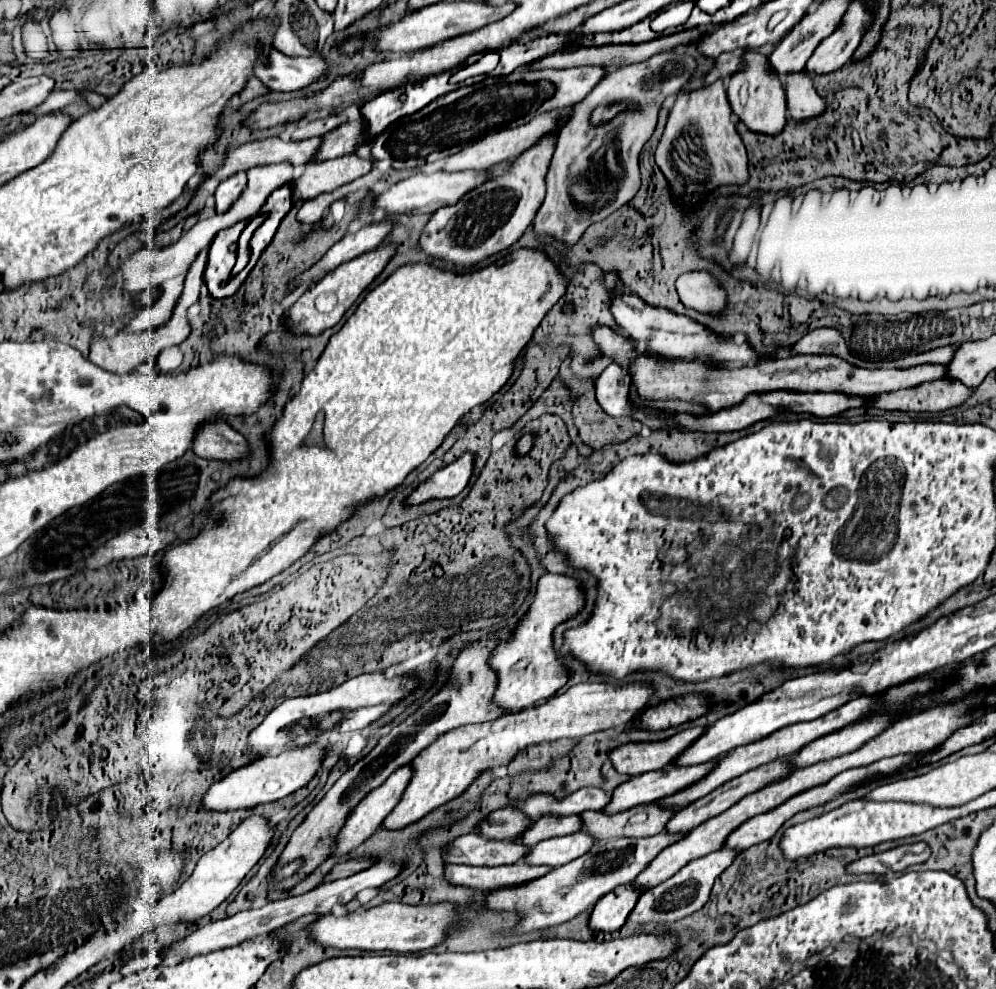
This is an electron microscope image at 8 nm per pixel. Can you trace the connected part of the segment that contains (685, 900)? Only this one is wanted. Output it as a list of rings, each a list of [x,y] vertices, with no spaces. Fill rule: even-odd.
[[[719,849],[715,853],[709,853],[705,857],[699,857],[691,863],[687,863],[671,879],[667,879],[667,881],[655,885],[653,889],[645,891],[639,897],[639,901],[633,909],[633,913],[629,915],[627,923],[643,923],[643,921],[647,921],[647,923],[651,923],[651,921],[653,923],[671,923],[671,921],[679,921],[679,919],[699,911],[709,899],[709,891],[713,887],[715,877],[719,873],[723,873],[723,869],[727,869],[739,853],[741,851],[737,851],[737,849]]]

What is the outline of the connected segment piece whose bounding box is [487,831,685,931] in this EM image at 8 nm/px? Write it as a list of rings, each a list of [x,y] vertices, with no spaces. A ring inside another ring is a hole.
[[[663,831],[659,835],[645,837],[639,841],[631,841],[631,839],[599,841],[597,845],[593,845],[591,853],[585,853],[583,857],[549,871],[545,877],[539,877],[519,887],[509,887],[509,889],[489,893],[487,905],[489,909],[507,909],[507,911],[523,913],[523,919],[519,923],[521,931],[561,925],[565,921],[571,921],[591,905],[595,905],[599,897],[607,895],[611,889],[633,881],[647,867],[647,863],[651,863],[665,847],[673,845],[683,837],[685,835],[681,833]]]

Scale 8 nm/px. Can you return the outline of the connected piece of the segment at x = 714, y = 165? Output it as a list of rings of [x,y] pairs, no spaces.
[[[715,81],[713,85],[707,85],[707,87],[703,87],[699,91],[691,91],[691,93],[681,91],[677,95],[677,101],[669,113],[669,121],[663,131],[663,137],[655,149],[655,163],[667,177],[673,203],[679,205],[683,213],[693,211],[693,207],[705,203],[705,197],[721,185],[739,185],[741,187],[749,181],[749,165],[747,165],[745,145],[743,145],[735,125],[731,123],[731,107],[727,101],[723,81]]]

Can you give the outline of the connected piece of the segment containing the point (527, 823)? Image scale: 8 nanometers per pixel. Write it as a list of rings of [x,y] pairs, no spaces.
[[[499,809],[493,811],[481,825],[479,833],[485,835],[487,839],[505,839],[513,841],[521,833],[525,833],[533,825],[531,817],[525,813],[519,813],[519,809]]]

